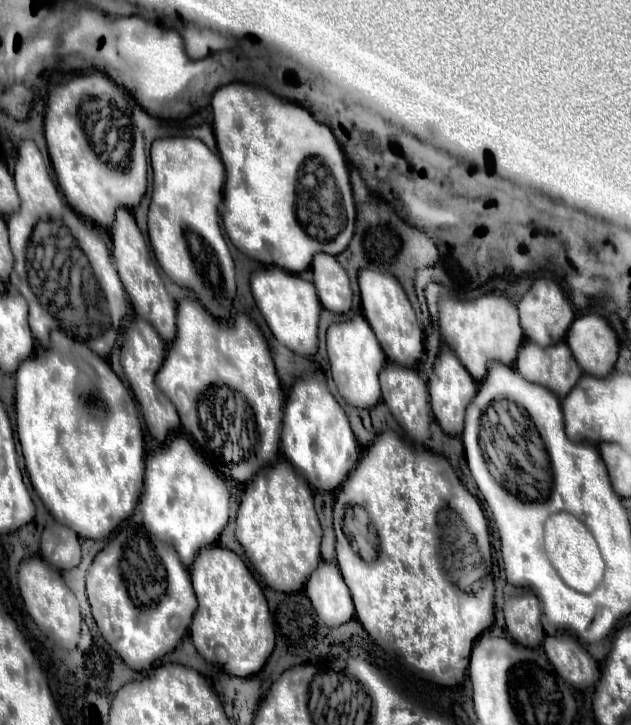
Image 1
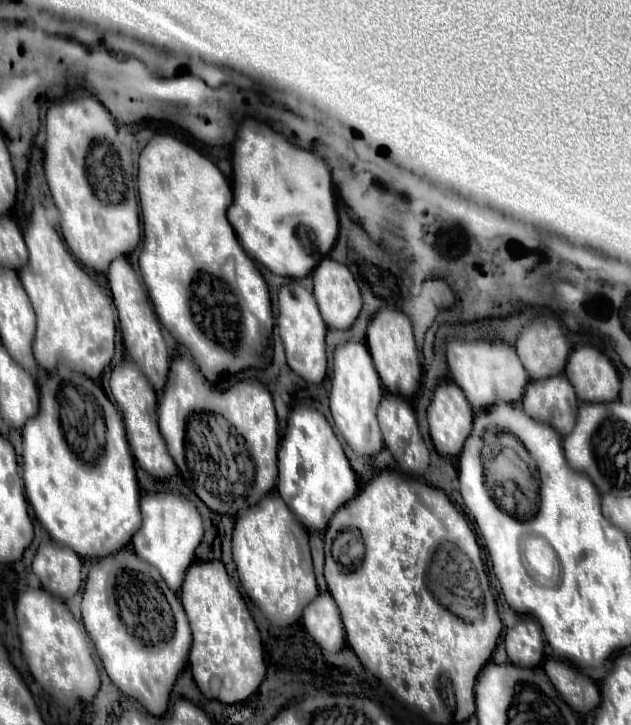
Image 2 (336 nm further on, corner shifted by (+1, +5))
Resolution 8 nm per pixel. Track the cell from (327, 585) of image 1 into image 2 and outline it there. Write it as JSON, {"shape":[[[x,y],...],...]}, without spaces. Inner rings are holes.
{"shape":[[[329,591],[317,595],[303,611],[303,625],[309,635],[329,653],[337,653],[345,645],[343,621],[335,599]]]}

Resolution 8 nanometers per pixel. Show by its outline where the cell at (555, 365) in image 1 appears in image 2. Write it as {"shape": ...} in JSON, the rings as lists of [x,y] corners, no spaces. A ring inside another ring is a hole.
{"shape":[[[565,375],[543,379],[543,383],[529,381],[521,403],[533,419],[551,423],[561,435],[567,435],[573,429],[579,399]]]}

